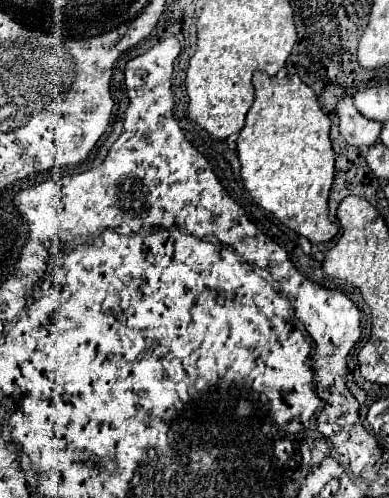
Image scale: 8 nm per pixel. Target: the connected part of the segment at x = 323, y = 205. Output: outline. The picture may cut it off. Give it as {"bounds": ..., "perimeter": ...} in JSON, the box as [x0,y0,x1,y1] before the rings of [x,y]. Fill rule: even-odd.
{"bounds":[237,71,337,243],"perimeter":[[[261,71],[253,73],[255,99],[247,113],[245,127],[237,137],[237,155],[241,163],[241,179],[245,189],[263,209],[273,213],[283,225],[287,225],[297,235],[307,237],[311,243],[325,243],[337,235],[337,225],[329,221],[327,197],[333,183],[335,171],[335,153],[329,141],[331,119],[323,113],[317,95],[307,87],[297,75],[287,75],[283,79],[269,77]]]}

